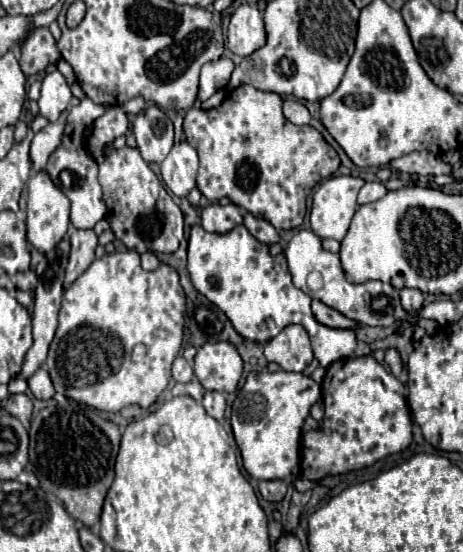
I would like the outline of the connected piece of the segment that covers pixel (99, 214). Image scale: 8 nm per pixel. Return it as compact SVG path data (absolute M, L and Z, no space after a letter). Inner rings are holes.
M84 97L80 101L80 105L68 109L66 133L64 133L62 145L50 155L50 161L46 165L46 171L50 173L50 177L56 183L56 187L60 187L60 191L72 203L70 221L72 221L72 225L76 229L94 229L94 225L100 219L106 217L106 207L104 207L104 201L102 201L102 189L100 189L100 183L98 183L98 163L96 163L96 159L90 157L90 153L86 149L88 125L92 125L94 119L98 119L102 113L104 113L104 107L92 103L88 97ZM64 171L70 171L70 179L62 177Z

